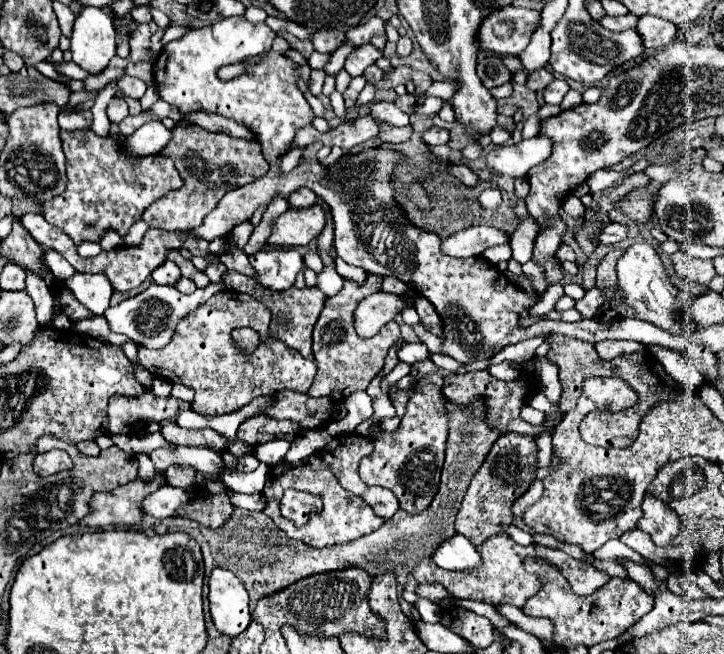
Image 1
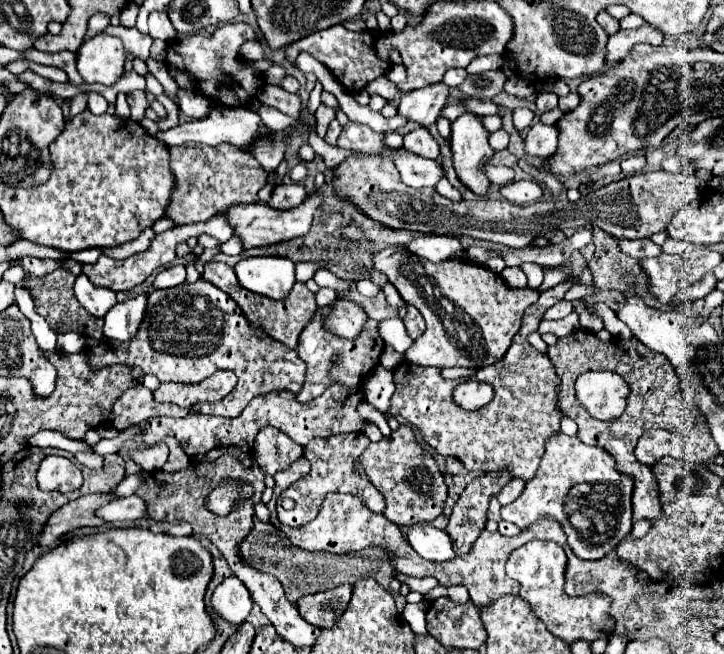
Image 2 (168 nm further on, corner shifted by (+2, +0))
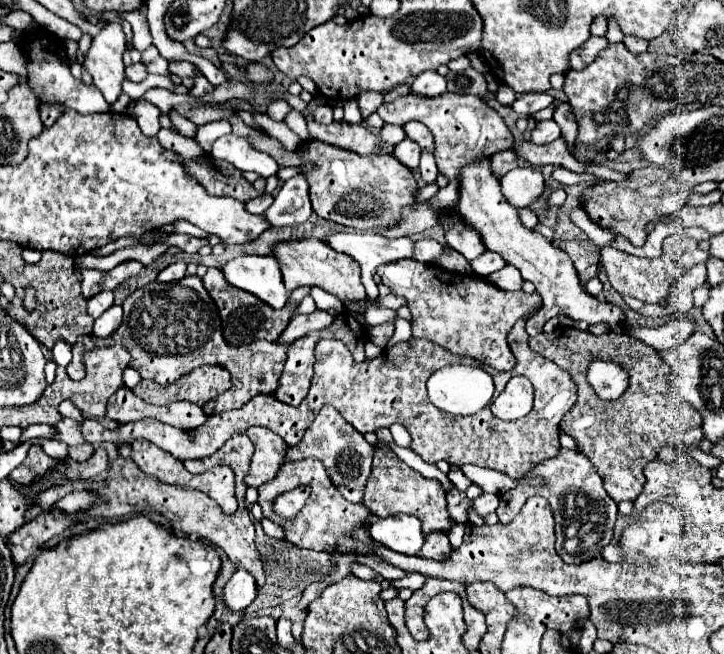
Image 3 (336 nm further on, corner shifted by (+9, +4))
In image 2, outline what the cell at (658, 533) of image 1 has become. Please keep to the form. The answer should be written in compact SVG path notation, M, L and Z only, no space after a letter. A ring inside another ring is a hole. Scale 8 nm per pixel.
M576 330L564 338L558 338L554 346L548 346L548 358L556 366L556 374L560 378L558 388L558 408L568 414L578 424L578 438L584 444L602 446L606 448L618 462L618 470L630 474L636 480L636 488L632 494L632 506L634 506L634 522L650 520L656 522L660 518L662 506L658 500L658 486L656 478L652 476L650 468L640 466L634 458L634 448L638 438L650 430L650 428L666 428L676 432L688 432L694 426L694 420L698 416L698 408L692 402L686 402L680 392L680 378L676 376L676 370L672 364L666 364L668 358L660 356L658 352L652 352L650 348L644 348L640 340L620 340L612 338L610 342L600 342L596 334L588 330ZM590 371L612 371L618 372L628 384L630 384L630 395L628 396L627 409L622 418L600 422L586 412L576 412L576 396L574 384L576 376L582 372Z

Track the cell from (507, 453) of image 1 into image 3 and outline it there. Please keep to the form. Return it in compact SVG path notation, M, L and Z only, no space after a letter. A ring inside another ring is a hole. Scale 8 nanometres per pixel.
M441 532L427 534L425 544L421 546L421 552L417 552L417 556L421 558L435 558L435 560L445 560L449 554L451 554L449 538L447 534L441 534Z

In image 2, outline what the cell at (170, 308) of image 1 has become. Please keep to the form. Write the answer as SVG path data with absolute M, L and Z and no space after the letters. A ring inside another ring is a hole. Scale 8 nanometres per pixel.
M138 294L126 302L112 306L104 316L104 336L108 340L128 342L136 336L140 328L140 320L144 320L144 312L148 306L148 294Z

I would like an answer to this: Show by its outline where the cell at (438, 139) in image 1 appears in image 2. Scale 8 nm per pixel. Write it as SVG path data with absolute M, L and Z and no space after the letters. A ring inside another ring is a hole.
M416 128L412 130L410 134L404 136L404 148L418 154L418 156L424 156L424 158L438 158L440 154L440 148L438 148L438 142L432 138L432 134L426 130L426 128Z

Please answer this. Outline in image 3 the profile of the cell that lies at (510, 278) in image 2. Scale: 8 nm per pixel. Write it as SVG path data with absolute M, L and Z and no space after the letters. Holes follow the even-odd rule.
M507 264L507 266L503 266L501 270L489 274L487 280L489 280L491 284L495 284L497 288L509 290L509 292L517 292L517 290L521 290L521 286L523 286L523 278L521 278L519 270L517 270L513 264Z

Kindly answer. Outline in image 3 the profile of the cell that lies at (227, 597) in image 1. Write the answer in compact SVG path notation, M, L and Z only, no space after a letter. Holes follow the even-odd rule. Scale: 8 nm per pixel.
M237 570L225 586L225 604L231 610L245 610L257 598L255 578L247 570Z

